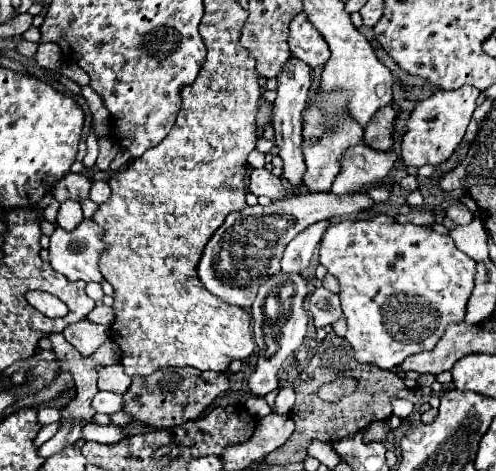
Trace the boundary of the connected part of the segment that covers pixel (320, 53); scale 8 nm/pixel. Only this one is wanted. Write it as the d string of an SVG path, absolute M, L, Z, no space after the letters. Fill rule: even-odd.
M297 14L289 28L289 48L297 60L311 68L323 66L329 60L329 46L325 38L317 32L317 28L313 28L313 24L309 24L305 14Z

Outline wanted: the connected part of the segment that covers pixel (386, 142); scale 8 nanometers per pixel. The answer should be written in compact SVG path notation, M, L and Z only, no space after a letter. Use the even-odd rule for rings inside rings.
M387 104L373 116L369 122L369 128L365 128L365 146L377 150L377 152L389 152L391 148L391 130L393 130L393 120L397 114L397 104Z

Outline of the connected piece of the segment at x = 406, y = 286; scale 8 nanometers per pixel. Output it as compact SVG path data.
M381 214L369 220L345 220L333 224L319 244L319 264L339 280L341 308L347 318L345 340L361 364L375 364L393 370L407 356L431 350L443 336L447 324L465 318L467 300L475 286L475 260L461 252L449 234L439 234L427 226L399 224L395 218Z

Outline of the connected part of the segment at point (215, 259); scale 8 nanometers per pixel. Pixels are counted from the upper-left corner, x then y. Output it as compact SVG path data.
M301 194L285 200L277 200L269 206L245 206L239 212L231 212L225 222L215 230L209 244L205 246L199 260L199 280L207 292L221 298L227 304L241 306L245 310L255 302L259 286L281 270L281 256L285 246L309 224L329 220L335 216L357 214L369 208L373 200L367 194L333 196L323 194Z

